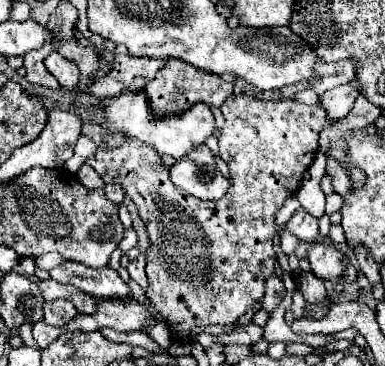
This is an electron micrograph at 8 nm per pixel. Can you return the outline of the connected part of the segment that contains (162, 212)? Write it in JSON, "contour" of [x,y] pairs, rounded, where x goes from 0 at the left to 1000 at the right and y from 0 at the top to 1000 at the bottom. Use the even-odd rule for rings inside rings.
{"contour":[[[442,158],[436,180],[421,186],[421,202],[410,202],[410,213],[400,213],[374,246],[405,322],[473,311],[514,279],[574,290],[587,344],[577,350],[566,388],[571,426],[597,459],[597,519],[571,546],[535,552],[478,530],[447,503],[442,459],[421,443],[421,421],[379,388],[327,372],[306,404],[255,404],[249,421],[234,426],[234,454],[275,503],[312,503],[327,536],[353,557],[369,607],[379,607],[379,634],[395,667],[379,683],[379,749],[390,770],[379,809],[390,831],[416,847],[442,902],[452,902],[452,929],[462,934],[488,934],[494,902],[514,891],[597,891],[608,885],[608,869],[623,869],[655,831],[681,820],[686,776],[712,749],[717,727],[706,667],[717,645],[717,579],[732,568],[738,546],[774,525],[784,475],[826,415],[826,372],[857,339],[836,290],[795,290],[769,273],[696,279],[644,262],[597,262],[603,235],[603,224],[582,224],[571,208],[530,208],[530,191],[488,180],[488,169],[473,169],[468,158]]]}

